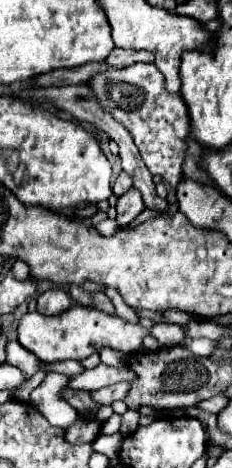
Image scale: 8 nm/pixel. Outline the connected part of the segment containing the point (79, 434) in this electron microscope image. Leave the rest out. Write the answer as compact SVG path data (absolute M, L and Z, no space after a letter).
M81 417L69 427L65 429L65 441L69 443L85 443L85 441L93 441L99 435L99 421L97 417L93 417L93 421L81 421Z

